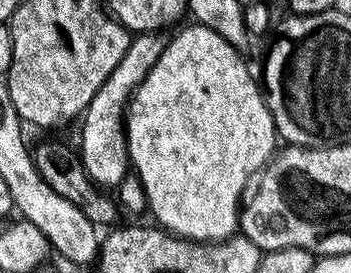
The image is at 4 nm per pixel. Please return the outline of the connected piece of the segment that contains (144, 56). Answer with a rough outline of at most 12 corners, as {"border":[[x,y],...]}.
{"border":[[139,32],[80,117],[81,165],[102,190],[130,175],[129,100],[170,37]]}

